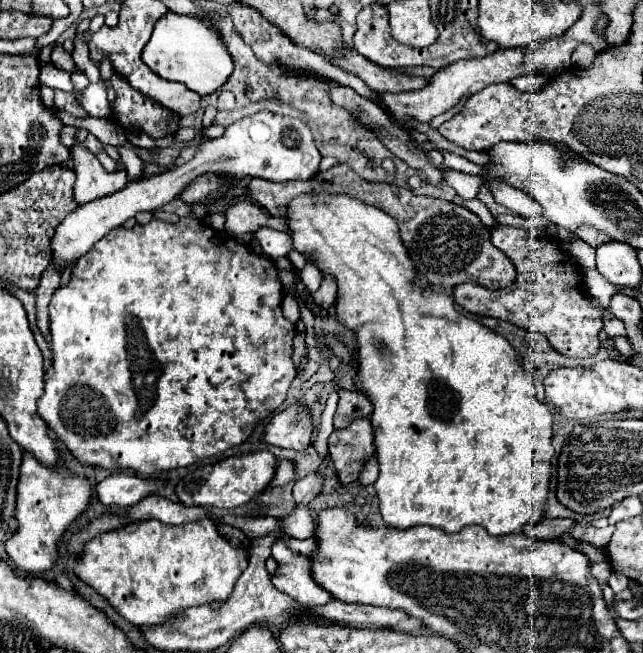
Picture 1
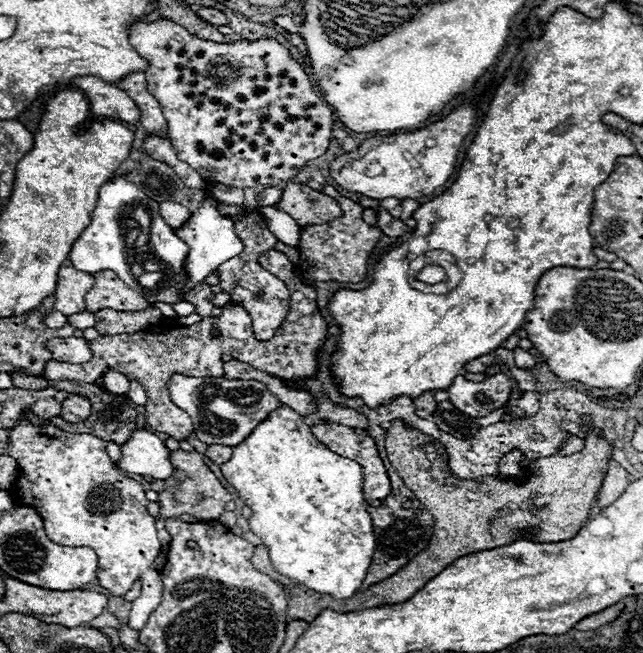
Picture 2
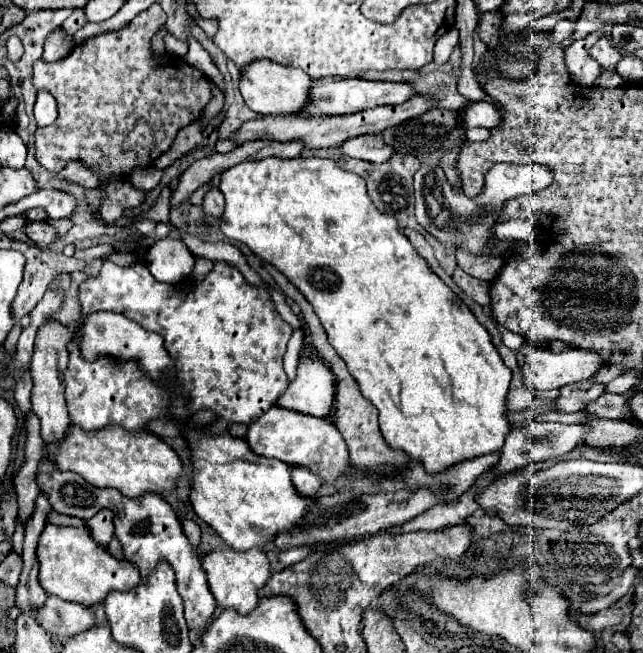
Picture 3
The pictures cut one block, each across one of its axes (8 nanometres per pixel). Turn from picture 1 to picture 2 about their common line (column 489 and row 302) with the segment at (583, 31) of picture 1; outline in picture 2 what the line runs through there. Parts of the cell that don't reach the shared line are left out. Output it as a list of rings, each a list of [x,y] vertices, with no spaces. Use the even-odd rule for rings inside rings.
[[[62,266],[58,272],[58,288],[56,288],[54,310],[62,312],[66,316],[84,312],[86,310],[84,296],[88,294],[88,290],[92,286],[94,286],[92,274],[84,274],[72,266],[70,268]]]

